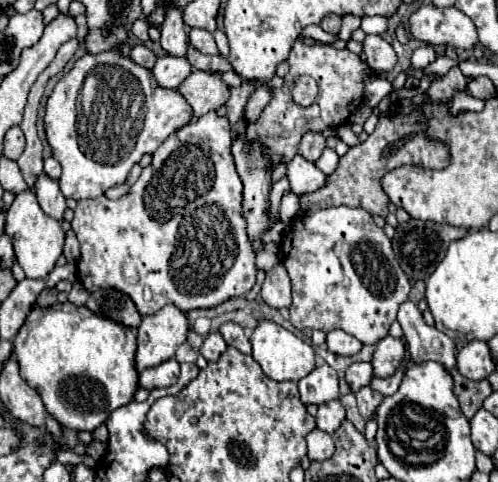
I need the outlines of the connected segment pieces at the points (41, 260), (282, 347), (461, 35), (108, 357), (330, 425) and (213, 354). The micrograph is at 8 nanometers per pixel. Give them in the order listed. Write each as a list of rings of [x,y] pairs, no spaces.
[[[31,190],[17,194],[13,204],[9,206],[5,234],[9,234],[13,238],[15,256],[27,278],[47,278],[47,274],[53,270],[57,258],[63,254],[65,232],[61,230],[61,222],[57,222],[55,218],[47,216],[41,210],[37,196]]]
[[[267,320],[261,322],[251,336],[251,344],[253,344],[253,358],[257,360],[257,364],[263,368],[263,372],[271,380],[299,382],[303,376],[307,376],[315,368],[313,348],[309,344],[305,344],[301,338],[297,338],[293,332],[285,330],[283,326],[275,324],[275,322],[267,322]]]
[[[421,6],[411,18],[411,34],[417,40],[429,42],[433,46],[447,44],[453,48],[469,50],[477,44],[477,28],[469,16],[457,8],[435,8]]]
[[[55,302],[47,308],[33,306],[13,338],[13,352],[21,366],[21,376],[39,392],[45,410],[61,426],[77,432],[95,430],[115,408],[133,400],[139,380],[135,370],[135,348],[135,334],[127,326],[97,316],[87,306],[75,306],[71,302]]]
[[[339,400],[325,402],[319,406],[315,420],[317,420],[319,430],[333,434],[339,428],[339,424],[345,420],[345,408],[343,408],[343,404],[339,404]]]
[[[211,332],[211,334],[205,338],[203,346],[201,346],[201,356],[203,356],[207,362],[217,362],[219,356],[221,356],[225,350],[227,350],[227,344],[225,344],[223,336],[221,336],[219,332]]]

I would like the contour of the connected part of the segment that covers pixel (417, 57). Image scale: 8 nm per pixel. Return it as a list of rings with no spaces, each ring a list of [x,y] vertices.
[[[423,46],[423,48],[417,48],[413,52],[413,58],[411,58],[411,70],[423,70],[429,62],[433,62],[437,58],[433,46]]]

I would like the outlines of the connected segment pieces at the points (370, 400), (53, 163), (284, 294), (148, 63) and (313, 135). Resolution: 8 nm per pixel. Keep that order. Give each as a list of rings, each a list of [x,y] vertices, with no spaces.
[[[369,386],[361,388],[361,390],[359,390],[355,396],[357,396],[357,406],[359,406],[361,416],[363,416],[365,420],[371,420],[371,418],[375,416],[377,406],[383,402],[383,396],[381,396],[379,392],[371,390]]]
[[[47,158],[47,160],[44,160],[43,171],[49,178],[57,180],[61,176],[61,164],[55,158]]]
[[[281,262],[267,270],[267,278],[261,288],[261,298],[271,308],[289,308],[291,306],[291,280]]]
[[[135,46],[135,48],[131,50],[129,58],[135,60],[135,62],[137,62],[139,66],[143,66],[143,68],[153,68],[153,66],[155,66],[155,60],[157,60],[157,56],[155,56],[149,48],[145,48],[145,46]]]
[[[305,132],[299,144],[299,154],[309,162],[315,162],[325,148],[325,136],[321,132]]]

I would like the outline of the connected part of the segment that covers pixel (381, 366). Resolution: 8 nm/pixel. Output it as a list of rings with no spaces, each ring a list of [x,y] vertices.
[[[385,336],[375,344],[375,354],[373,354],[373,374],[377,378],[389,378],[395,374],[395,370],[403,364],[405,356],[405,346],[399,338]]]

